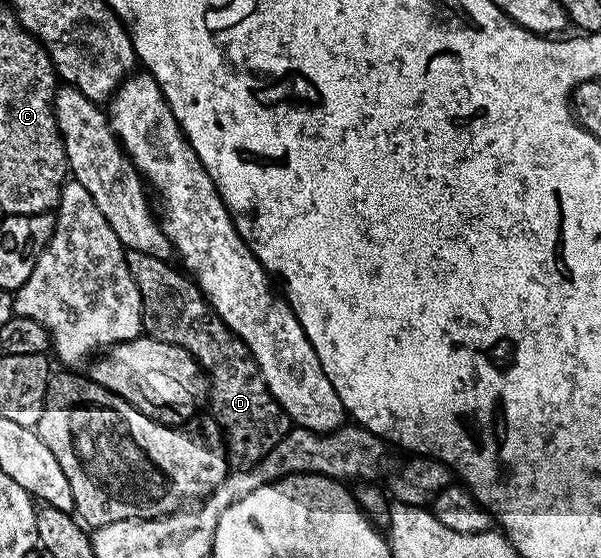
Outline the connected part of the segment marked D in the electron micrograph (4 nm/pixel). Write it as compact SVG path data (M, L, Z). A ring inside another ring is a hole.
M125 251L124 257L128 263L130 274L140 291L140 306L142 309L142 328L147 335L155 340L170 342L174 346L182 346L192 357L200 363L204 375L208 377L208 395L210 397L211 415L218 421L224 434L224 445L228 448L229 469L245 472L254 465L261 464L286 438L294 425L288 415L282 410L282 406L268 392L266 382L258 370L255 360L252 359L250 350L242 343L240 337L234 335L218 318L218 314L208 305L207 300L200 295L199 288L179 267L171 268L168 260L159 260L150 254Z

